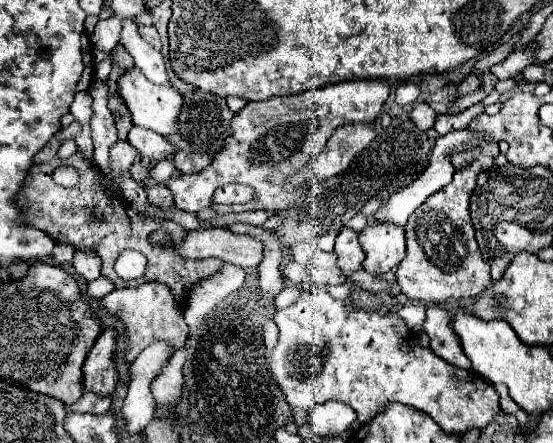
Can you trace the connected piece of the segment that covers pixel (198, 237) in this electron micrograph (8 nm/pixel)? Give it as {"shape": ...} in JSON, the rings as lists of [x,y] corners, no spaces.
{"shape":[[[207,228],[189,232],[179,252],[189,258],[215,256],[247,270],[259,266],[263,258],[263,244],[249,234],[233,234],[225,228]]]}

